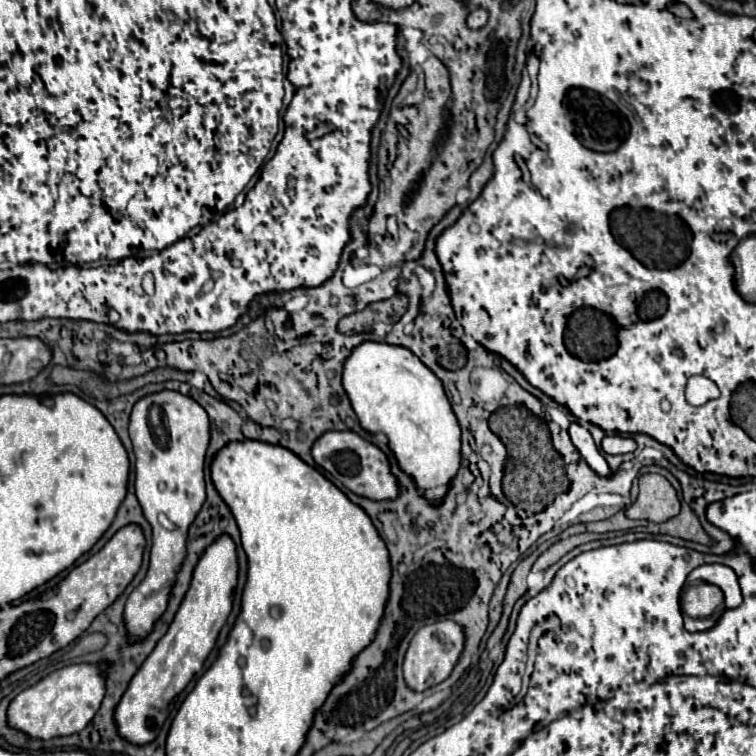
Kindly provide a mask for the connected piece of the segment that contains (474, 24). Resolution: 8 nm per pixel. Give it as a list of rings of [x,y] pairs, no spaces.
[[[481,7],[479,9],[473,9],[469,13],[469,17],[467,17],[467,27],[469,29],[481,29],[485,23],[487,23],[487,13]]]

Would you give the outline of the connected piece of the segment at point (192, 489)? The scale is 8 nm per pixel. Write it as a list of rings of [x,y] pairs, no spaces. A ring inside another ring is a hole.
[[[163,389],[161,393],[149,393],[141,397],[133,405],[129,435],[133,441],[133,453],[137,457],[137,499],[147,521],[153,527],[149,571],[141,585],[133,589],[125,605],[127,631],[129,637],[137,641],[153,629],[153,623],[167,609],[169,589],[173,587],[177,569],[185,559],[187,527],[193,523],[205,501],[203,463],[209,445],[209,417],[195,399],[181,395],[179,391]],[[163,517],[167,519],[167,523],[163,521]]]

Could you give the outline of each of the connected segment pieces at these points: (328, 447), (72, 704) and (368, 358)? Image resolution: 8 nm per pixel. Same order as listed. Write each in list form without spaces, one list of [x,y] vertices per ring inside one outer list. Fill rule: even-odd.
[[[325,431],[313,443],[311,457],[315,459],[315,463],[319,467],[323,467],[327,473],[331,473],[349,491],[353,491],[361,497],[379,501],[379,499],[393,499],[399,495],[397,479],[391,475],[389,461],[385,457],[385,453],[353,431]]]
[[[67,665],[23,689],[7,707],[7,725],[31,739],[53,739],[79,733],[97,713],[105,697],[105,665]]]
[[[363,341],[343,363],[343,389],[361,427],[369,433],[385,433],[399,469],[411,475],[429,503],[439,505],[461,463],[461,429],[437,375],[407,347],[385,343],[381,353],[379,343]],[[433,465],[451,467],[433,469]]]

